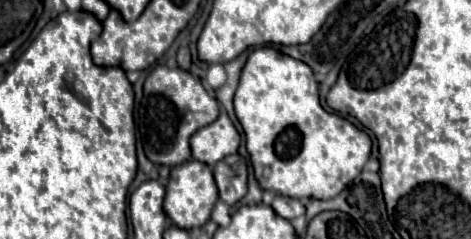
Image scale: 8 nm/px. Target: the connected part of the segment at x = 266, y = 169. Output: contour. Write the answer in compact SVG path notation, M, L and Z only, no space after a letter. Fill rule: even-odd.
M262 46L248 56L240 78L242 80L234 96L234 110L246 134L246 148L250 152L256 180L264 190L274 190L276 194L290 198L328 200L338 196L362 172L372 152L372 140L350 120L326 112L320 106L318 82L308 64L286 56L276 48Z

